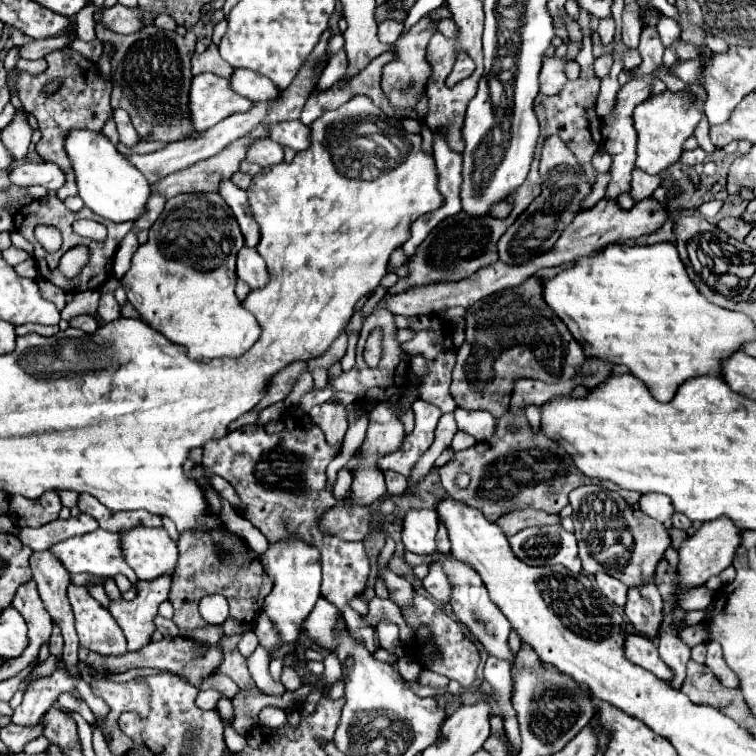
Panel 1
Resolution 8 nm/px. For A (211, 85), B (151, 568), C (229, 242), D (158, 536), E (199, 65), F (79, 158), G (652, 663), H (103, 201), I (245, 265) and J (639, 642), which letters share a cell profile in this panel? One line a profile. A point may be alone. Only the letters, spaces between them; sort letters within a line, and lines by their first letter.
A
B D
C
E
F H
G J
I

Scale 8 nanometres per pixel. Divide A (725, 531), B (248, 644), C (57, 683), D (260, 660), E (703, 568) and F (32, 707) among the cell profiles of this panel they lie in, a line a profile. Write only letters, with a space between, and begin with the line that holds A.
A E
B
C F
D

